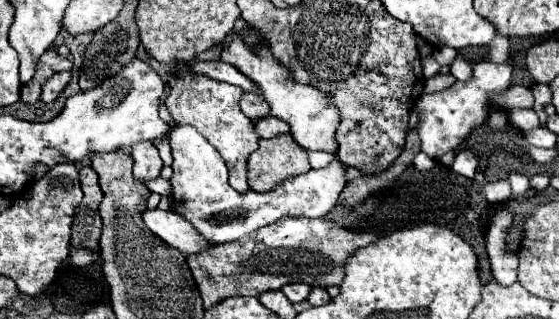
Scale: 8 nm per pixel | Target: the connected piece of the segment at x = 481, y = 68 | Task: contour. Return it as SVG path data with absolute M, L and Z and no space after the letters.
M422 59L422 65L424 65L424 75L430 77L430 79L427 79L425 83L424 92L426 93L422 93L418 97L418 101L416 101L416 111L420 115L420 121L418 121L420 141L422 141L422 151L428 157L440 159L444 153L456 151L456 147L476 127L480 127L486 121L486 117L488 117L488 105L486 105L488 103L488 95L510 87L512 67L510 65L496 65L496 63L484 63L484 61L480 61L480 63L474 65L474 77L472 77L472 81L462 83L462 81L456 81L452 75L438 73L440 65L436 63L436 59Z

